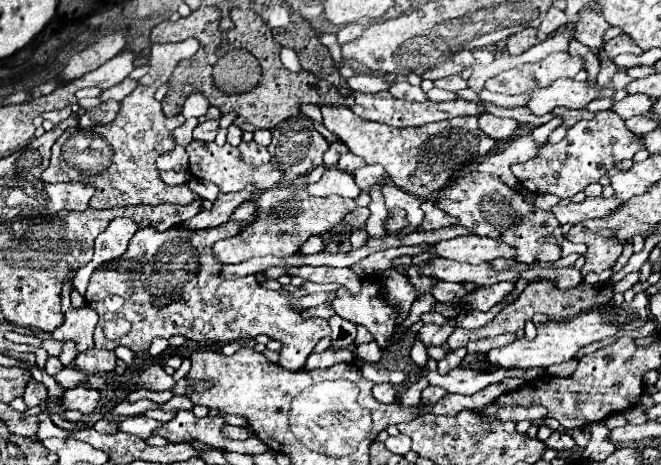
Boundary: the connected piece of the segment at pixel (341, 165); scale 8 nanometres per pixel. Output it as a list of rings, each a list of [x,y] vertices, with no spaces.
[[[346,153],[346,155],[342,155],[340,161],[338,161],[338,169],[346,171],[346,173],[354,173],[354,171],[360,169],[362,165],[366,165],[366,163],[364,163],[360,157],[356,157],[354,153]]]

